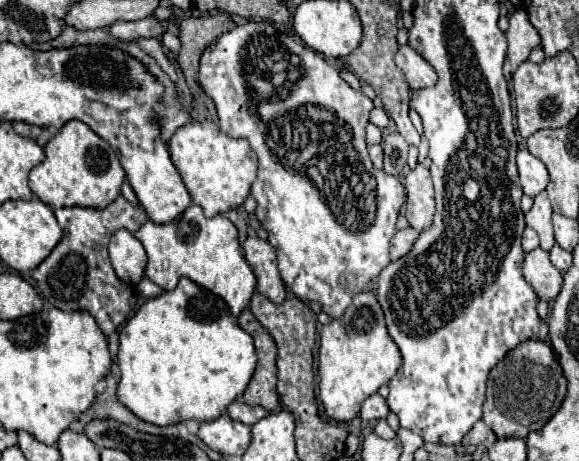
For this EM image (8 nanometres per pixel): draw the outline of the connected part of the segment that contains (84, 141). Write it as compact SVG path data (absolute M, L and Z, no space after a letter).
M69 120L45 146L45 160L31 168L29 188L51 208L89 206L105 208L119 194L125 180L125 170L119 164L115 150L97 136L85 122Z

